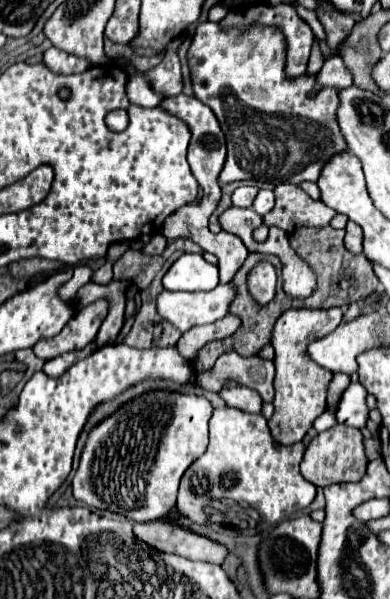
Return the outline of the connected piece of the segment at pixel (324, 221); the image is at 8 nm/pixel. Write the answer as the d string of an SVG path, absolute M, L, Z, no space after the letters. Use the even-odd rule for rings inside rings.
M277 185L275 187L275 207L263 219L263 227L254 231L255 240L262 242L268 237L269 227L279 225L283 231L293 233L299 227L327 227L335 217L323 201L311 199L299 185Z

